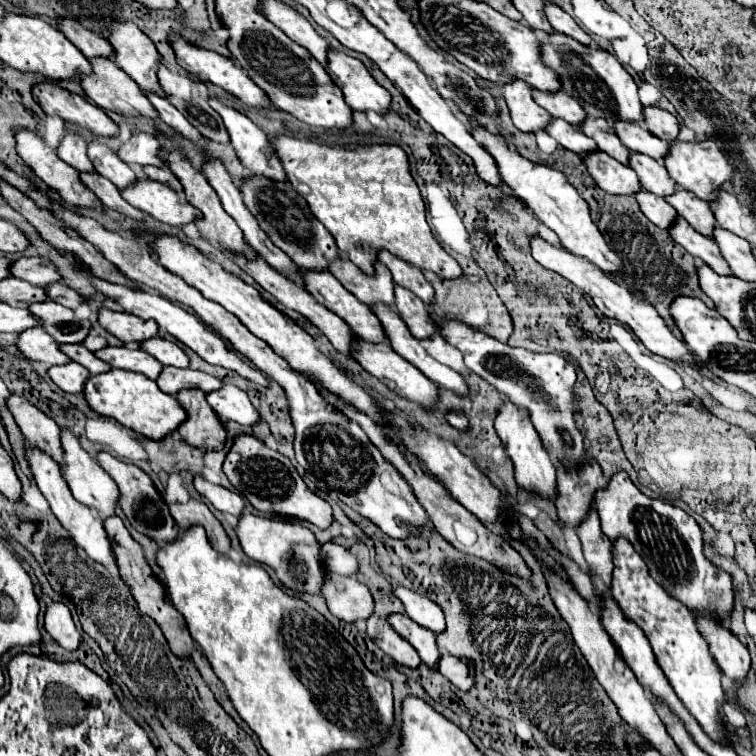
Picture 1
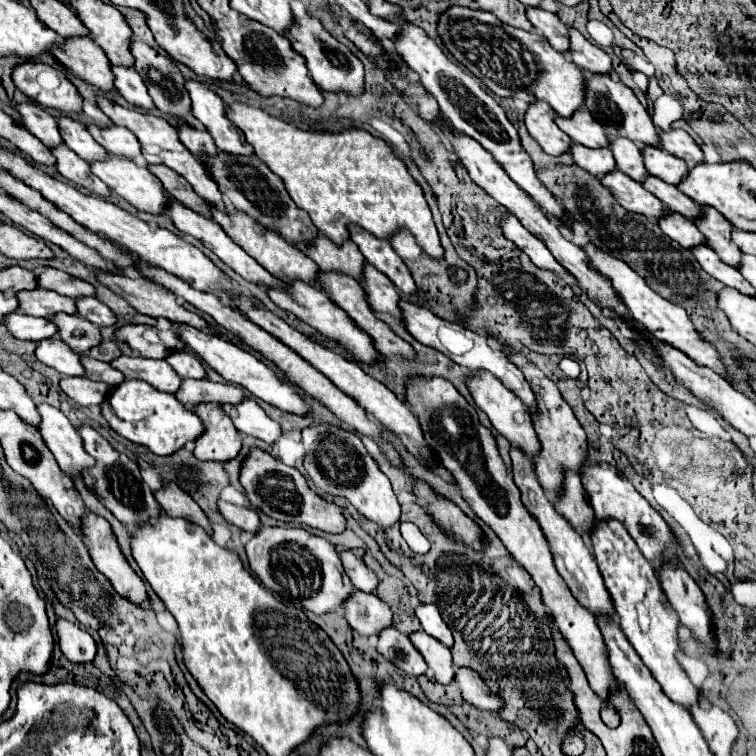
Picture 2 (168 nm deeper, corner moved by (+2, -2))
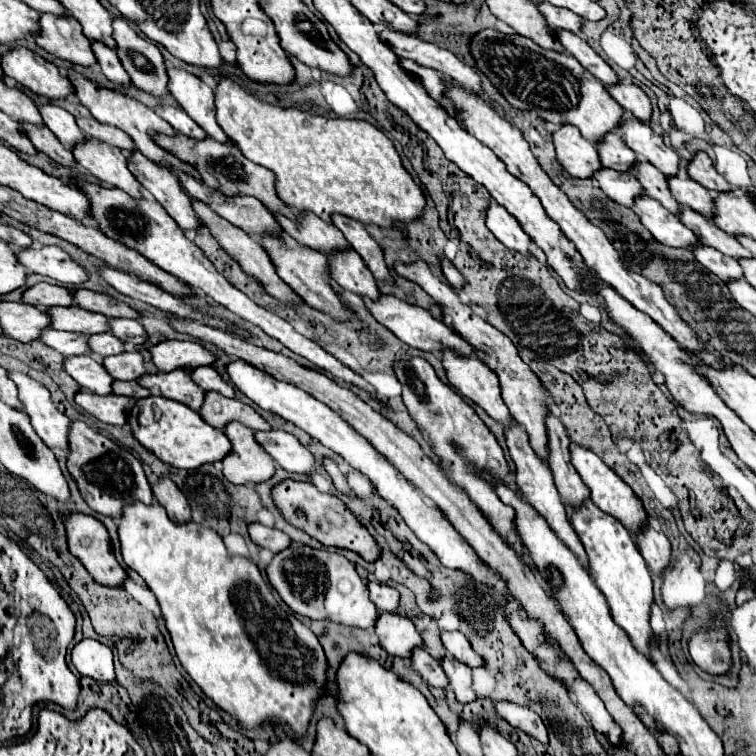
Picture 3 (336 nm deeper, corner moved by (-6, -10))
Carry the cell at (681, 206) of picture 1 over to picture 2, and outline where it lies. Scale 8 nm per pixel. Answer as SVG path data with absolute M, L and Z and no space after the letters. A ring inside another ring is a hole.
M704 208L704 216L696 222L700 232L706 236L710 248L724 260L738 268L738 260L742 260L740 248L732 242L732 224L714 208Z

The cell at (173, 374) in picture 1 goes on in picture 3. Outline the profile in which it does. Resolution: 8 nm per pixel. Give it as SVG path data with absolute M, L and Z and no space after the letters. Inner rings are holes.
M206 392L198 414L214 428L224 428L228 422L238 420L252 430L270 430L270 424L252 406L240 402L238 398L226 398L218 392Z

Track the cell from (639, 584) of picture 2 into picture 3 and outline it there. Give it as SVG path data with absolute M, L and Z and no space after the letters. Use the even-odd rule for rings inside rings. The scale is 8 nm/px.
M588 500L580 508L572 510L570 522L588 552L590 576L594 578L594 582L606 596L614 622L626 630L634 648L652 660L652 648L656 646L656 634L650 628L650 612L652 612L652 604L654 604L652 590L654 588L652 588L650 570L638 550L634 536L630 532L626 532L626 528L614 516L602 512L600 508L594 508L592 500Z

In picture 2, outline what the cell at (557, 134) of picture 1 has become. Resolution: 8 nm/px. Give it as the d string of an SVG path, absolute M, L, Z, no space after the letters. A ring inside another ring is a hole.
M572 144L570 154L580 168L584 168L586 172L590 172L596 178L602 178L602 176L616 170L614 156L608 148L592 150L592 148L586 148L586 146L580 146L580 144Z

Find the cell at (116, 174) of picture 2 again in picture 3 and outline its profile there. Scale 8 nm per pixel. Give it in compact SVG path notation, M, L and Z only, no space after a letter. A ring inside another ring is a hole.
M88 140L86 144L72 148L72 152L76 162L90 170L100 182L122 188L132 198L142 198L142 184L128 170L128 158L120 148Z

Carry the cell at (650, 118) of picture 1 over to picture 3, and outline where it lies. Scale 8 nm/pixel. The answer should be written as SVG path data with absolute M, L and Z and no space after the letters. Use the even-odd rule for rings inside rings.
M696 152L694 158L686 166L686 172L690 178L694 178L698 184L704 184L704 188L708 188L708 190L724 192L726 188L730 188L730 184L716 172L716 168L706 152Z

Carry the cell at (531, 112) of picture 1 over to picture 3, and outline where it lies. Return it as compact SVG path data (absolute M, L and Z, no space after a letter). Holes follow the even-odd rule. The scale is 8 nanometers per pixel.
M562 124L552 132L552 142L558 162L570 176L590 178L598 168L602 168L596 146L582 138L576 126Z

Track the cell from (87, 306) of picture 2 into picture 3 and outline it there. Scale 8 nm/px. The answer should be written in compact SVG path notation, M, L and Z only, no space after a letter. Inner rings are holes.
M108 318L108 326L110 326L110 332L120 338L122 342L128 342L128 344L142 344L148 340L144 328L132 320L132 318Z

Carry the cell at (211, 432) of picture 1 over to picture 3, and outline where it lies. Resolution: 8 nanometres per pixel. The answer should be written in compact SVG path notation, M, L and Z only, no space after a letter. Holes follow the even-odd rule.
M230 422L226 424L224 434L232 442L232 452L222 460L226 480L232 484L258 484L274 474L274 460L262 446L258 446L250 428Z

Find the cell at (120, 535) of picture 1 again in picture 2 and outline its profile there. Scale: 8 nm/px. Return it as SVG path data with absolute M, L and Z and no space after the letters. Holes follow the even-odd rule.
M88 512L86 516L82 516L82 536L84 536L86 550L88 550L90 558L94 560L94 566L98 568L98 572L102 572L102 574L110 580L110 584L116 588L116 592L118 592L120 596L128 598L128 600L134 602L134 604L146 602L146 600L148 600L146 586L144 586L142 578L130 568L130 564L128 564L126 558L122 556L122 552L120 552L120 548L118 548L118 542L116 542L116 538L114 538L114 534L112 534L110 524L108 524L102 516Z

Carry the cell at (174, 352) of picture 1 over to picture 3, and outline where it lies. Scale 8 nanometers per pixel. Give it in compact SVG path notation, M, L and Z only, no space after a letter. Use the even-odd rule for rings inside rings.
M198 366L198 368L194 368L192 372L190 372L190 376L192 376L192 380L202 388L202 390L214 390L214 392L218 392L218 394L222 394L222 396L228 396L228 398L232 398L234 396L234 388L232 388L232 384L228 384L214 368L210 368L210 366Z

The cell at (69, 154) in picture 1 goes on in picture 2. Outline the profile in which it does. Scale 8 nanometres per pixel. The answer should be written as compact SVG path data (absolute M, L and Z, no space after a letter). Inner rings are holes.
M24 102L24 104L14 104L16 112L20 114L24 126L48 148L62 144L62 136L58 132L58 124L56 120L40 106L32 104L32 102Z

